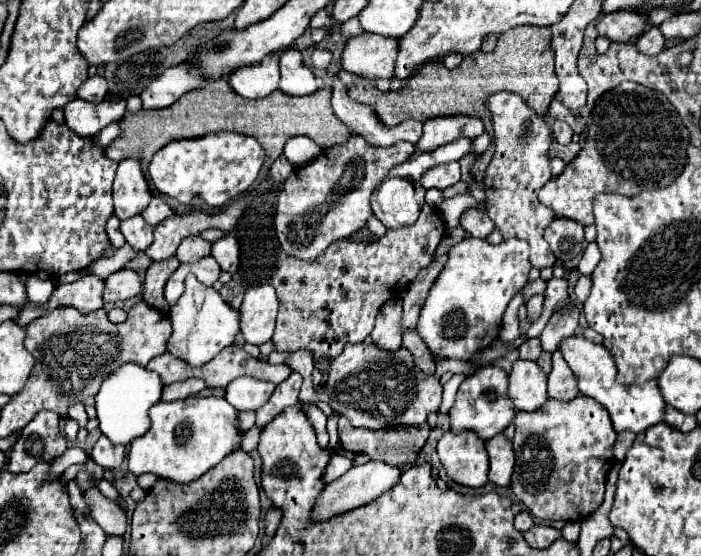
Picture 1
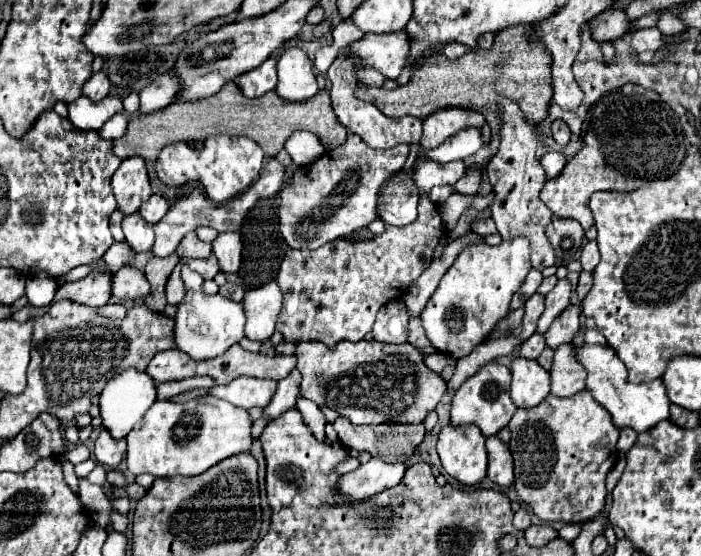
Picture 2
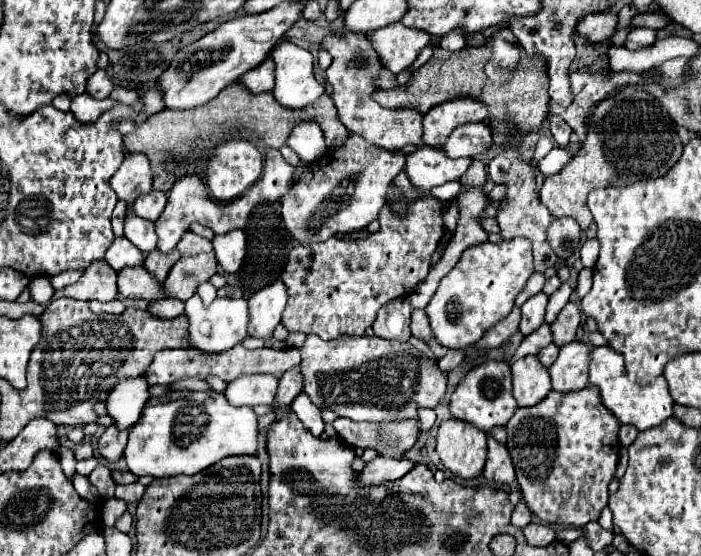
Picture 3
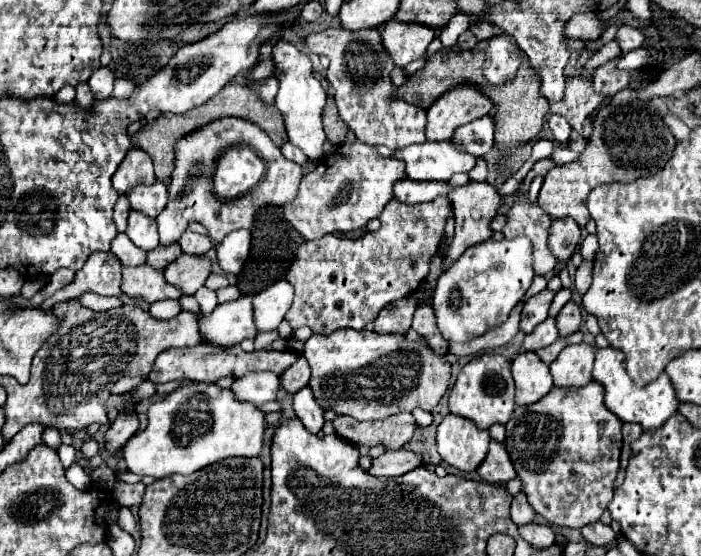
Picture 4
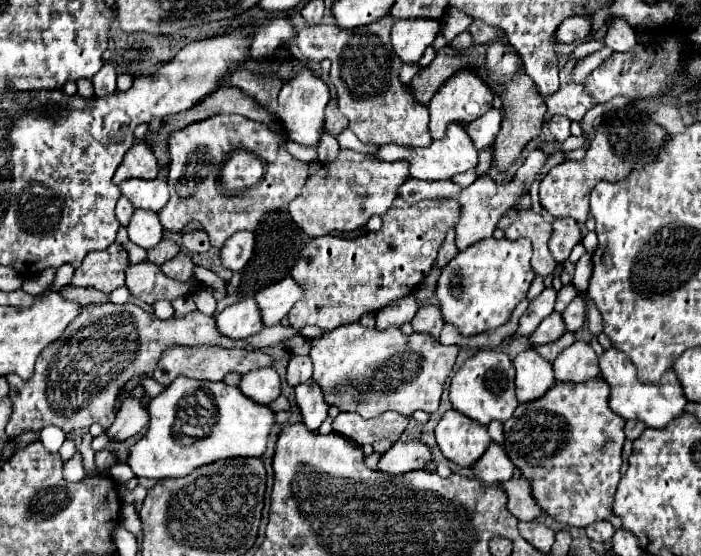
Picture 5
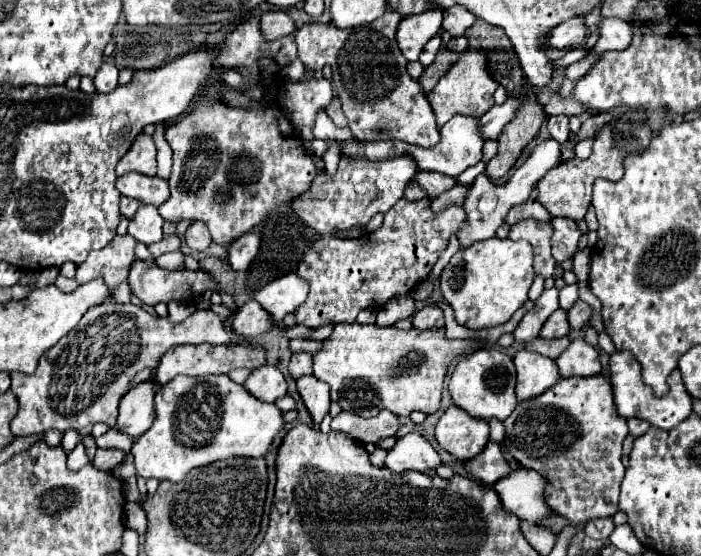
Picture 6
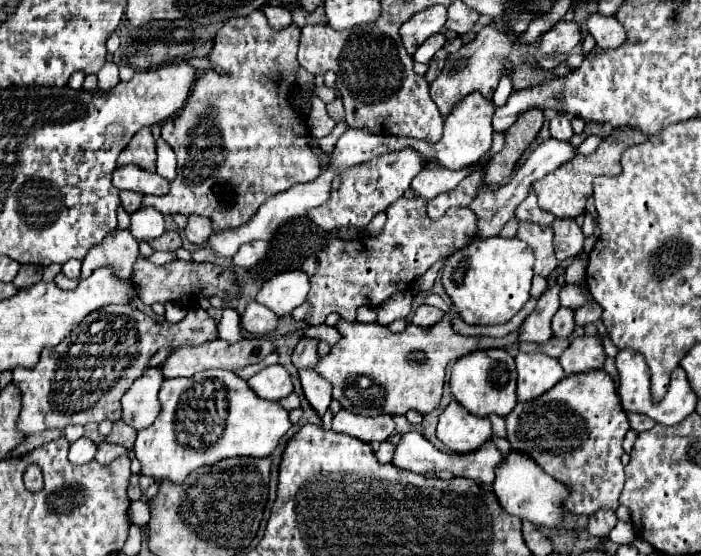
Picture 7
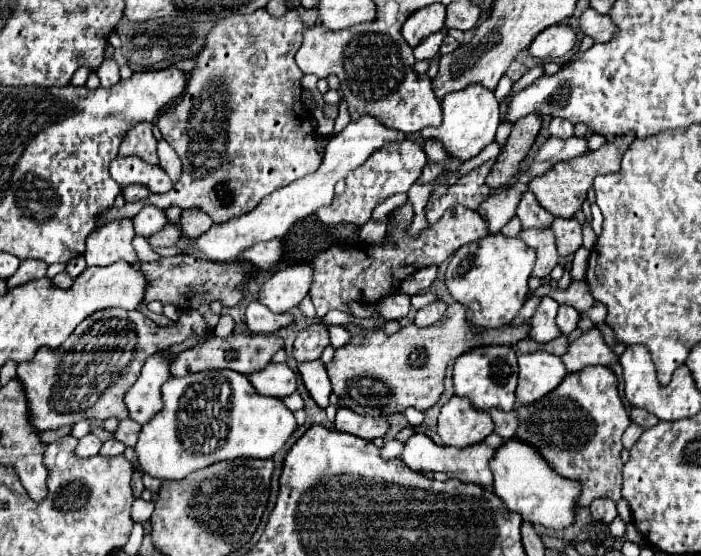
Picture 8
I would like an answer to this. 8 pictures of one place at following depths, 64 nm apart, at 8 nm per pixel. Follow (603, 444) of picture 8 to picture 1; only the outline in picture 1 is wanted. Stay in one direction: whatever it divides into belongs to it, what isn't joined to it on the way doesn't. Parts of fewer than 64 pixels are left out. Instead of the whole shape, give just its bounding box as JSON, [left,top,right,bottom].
[514,394,616,522]

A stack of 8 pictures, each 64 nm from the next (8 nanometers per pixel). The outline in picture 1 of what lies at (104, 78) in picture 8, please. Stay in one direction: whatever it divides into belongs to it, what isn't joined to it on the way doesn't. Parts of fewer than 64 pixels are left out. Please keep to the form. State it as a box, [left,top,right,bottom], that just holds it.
[76,76,106,102]

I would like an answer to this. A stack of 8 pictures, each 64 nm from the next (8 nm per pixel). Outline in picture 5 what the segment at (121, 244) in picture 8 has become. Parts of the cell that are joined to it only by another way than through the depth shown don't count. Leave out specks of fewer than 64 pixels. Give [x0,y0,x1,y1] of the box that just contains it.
[70,244,128,294]

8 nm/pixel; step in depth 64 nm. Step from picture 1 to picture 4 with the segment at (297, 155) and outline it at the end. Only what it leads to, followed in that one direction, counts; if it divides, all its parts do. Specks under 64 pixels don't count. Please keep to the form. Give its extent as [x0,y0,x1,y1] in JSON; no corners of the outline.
[272,40,326,160]

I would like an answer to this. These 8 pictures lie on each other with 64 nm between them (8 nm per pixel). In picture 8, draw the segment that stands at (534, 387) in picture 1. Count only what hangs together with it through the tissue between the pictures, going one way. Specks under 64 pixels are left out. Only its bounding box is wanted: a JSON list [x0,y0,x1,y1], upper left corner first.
[516,352,568,404]

